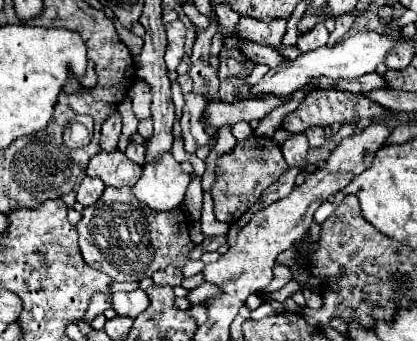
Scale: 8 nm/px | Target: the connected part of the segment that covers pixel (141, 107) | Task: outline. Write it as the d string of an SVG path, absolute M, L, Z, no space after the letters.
M136 80L134 86L130 88L130 98L132 98L132 110L138 120L150 116L150 104L152 104L152 92L150 86L144 80Z

